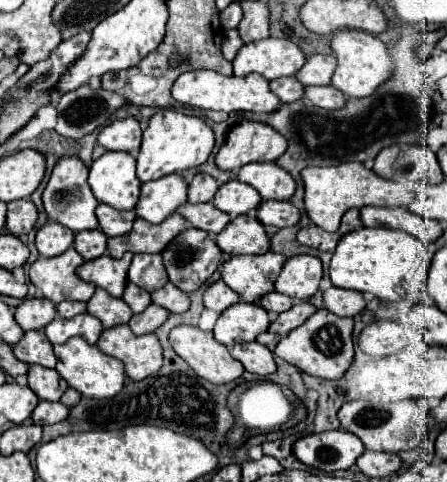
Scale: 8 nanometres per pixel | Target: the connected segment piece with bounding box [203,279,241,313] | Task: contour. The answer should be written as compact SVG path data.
M221 279L215 281L213 285L209 285L207 291L205 291L205 295L203 295L205 307L209 307L209 309L213 309L217 313L225 311L229 305L233 305L237 301L241 301L241 297L237 293L233 293L229 289L229 285L225 285Z

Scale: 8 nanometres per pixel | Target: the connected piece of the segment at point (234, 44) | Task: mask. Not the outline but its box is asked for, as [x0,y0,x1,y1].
[223,29,243,61]

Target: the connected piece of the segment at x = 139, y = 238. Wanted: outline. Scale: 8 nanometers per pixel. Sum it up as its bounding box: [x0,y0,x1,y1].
[107,213,187,259]

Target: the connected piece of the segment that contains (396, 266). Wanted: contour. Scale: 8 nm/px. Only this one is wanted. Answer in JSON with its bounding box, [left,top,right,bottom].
[329,227,429,301]

